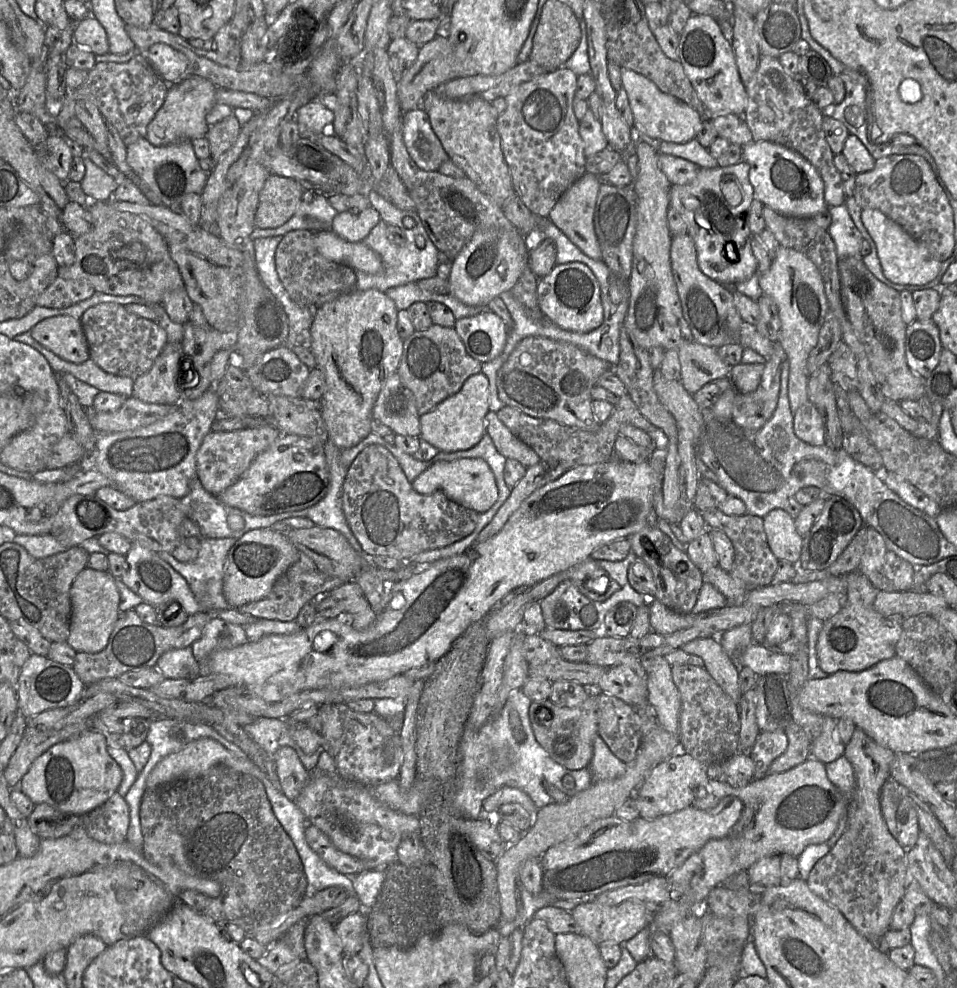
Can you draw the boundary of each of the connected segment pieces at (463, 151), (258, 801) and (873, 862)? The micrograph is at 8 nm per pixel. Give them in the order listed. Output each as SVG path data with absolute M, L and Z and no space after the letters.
M431 90L419 106L428 115L431 127L449 158L477 188L500 207L515 193L497 131L497 117L491 103L482 98L452 100Z
M218 764L197 777L174 782L159 790L149 791L146 789L140 804L140 824L143 835L143 855L149 863L158 867L176 866L187 874L214 880L220 884L221 894L218 897L210 897L195 890L185 890L178 896L179 901L187 904L197 913L211 918L218 925L225 921L232 922L242 927L248 936L252 936L258 927L270 923L280 914L298 907L303 898L310 894L304 865L298 851L289 835L275 817L262 782L253 775L236 771L223 764Z
M856 727L846 744L843 755L851 763L855 789L846 808L847 827L836 844L814 865L806 880L810 890L839 909L854 928L865 938L884 936L890 929L890 921L896 905L902 900L910 878L907 872L906 850L891 835L884 821L880 795L884 783L890 778L890 764L895 753L877 744L861 728Z

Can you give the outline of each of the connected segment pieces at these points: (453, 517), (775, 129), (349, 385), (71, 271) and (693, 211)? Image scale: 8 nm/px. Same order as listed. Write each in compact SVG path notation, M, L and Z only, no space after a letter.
M382 445L365 447L349 466L342 488L342 508L347 523L361 545L362 555L388 556L406 563L421 552L443 548L470 535L479 513L450 500L443 492L422 495L407 480L395 457Z
M760 55L758 68L746 87L747 106L743 119L754 141L770 141L794 150L811 163L824 182L824 200L828 207L845 203L841 175L834 165L834 153L822 128L823 112L798 89L779 58Z
M355 288L349 293L340 294L331 301L324 303L319 306L315 312L309 331L309 349L314 355L316 368L322 371L325 378L325 390L319 401L319 411L328 432L328 439L330 439L340 450L357 445L371 433L371 422L373 420L372 409L374 403L385 381L398 369L403 350L403 340L400 338L397 331L397 313L398 310L395 303L387 296L386 293L377 289L356 291Z
M86 200L86 205L83 206L90 213L92 218L92 228L91 230L83 235L74 238L75 244L75 261L70 266L63 266L58 268L58 276L66 280L81 280L91 284L94 289L98 292L105 294L115 295L115 296L127 296L134 295L145 300L147 304L161 303L165 293L173 291L179 288L185 288L184 282L182 280L181 274L178 270L176 263L171 259L169 247L163 237L155 230L155 228L146 221L143 217L132 214L130 212L121 212L114 209L109 201L96 201Z
M740 160L738 163L714 168L700 168L694 178L683 185L672 185L669 192L670 206L677 210L680 215L686 220L690 218L695 219L696 226L702 230L697 223L697 218L705 218L712 228L712 231L716 235L720 235L727 243L731 243L735 250L743 250L741 244L745 244L745 237L752 235L749 228L749 209L754 199L754 190L749 181L749 169L750 166L744 160Z

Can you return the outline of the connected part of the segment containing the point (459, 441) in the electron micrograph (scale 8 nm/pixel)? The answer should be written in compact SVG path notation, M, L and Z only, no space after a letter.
M480 372L469 377L456 394L420 416L419 438L441 452L468 450L478 444L486 433L485 416L489 411L489 381Z

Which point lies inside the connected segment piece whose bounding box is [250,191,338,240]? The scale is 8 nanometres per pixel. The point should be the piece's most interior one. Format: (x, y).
(318, 214)

